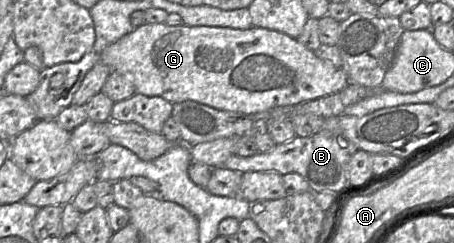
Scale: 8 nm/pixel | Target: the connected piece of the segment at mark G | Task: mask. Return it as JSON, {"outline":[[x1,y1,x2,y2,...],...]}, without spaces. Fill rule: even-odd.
{"outline":[[145,23,107,46,99,57,111,72,126,76,139,94,162,97,171,103,191,100,244,114,301,104,349,85,342,68,318,58,297,39,254,26,232,29]]}

